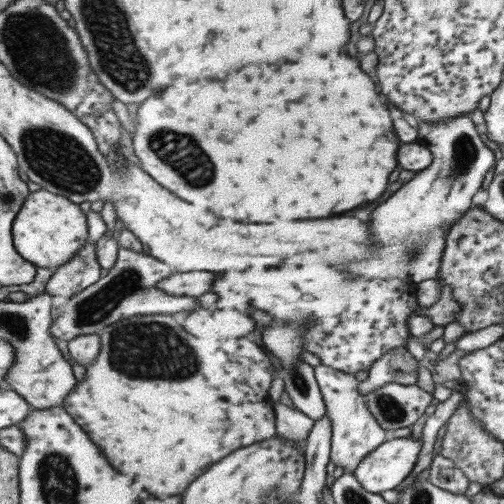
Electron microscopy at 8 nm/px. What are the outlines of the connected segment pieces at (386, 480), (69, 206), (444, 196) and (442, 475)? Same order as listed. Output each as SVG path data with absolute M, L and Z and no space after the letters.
M412 437L395 438L384 442L351 472L360 481L364 490L371 494L382 494L386 490L396 490L414 470L423 440Z
M46 190L32 192L18 212L12 226L14 246L22 258L34 263L37 267L62 266L68 262L84 244L88 242L88 224L86 215L80 205L59 194Z
M469 113L458 115L444 121L436 123L416 124L419 132L419 141L426 144L426 148L432 151L433 160L428 168L424 168L406 183L400 190L397 190L380 204L374 214L372 214L372 226L370 232L374 232L374 248L380 248L370 262L360 262L360 264L346 264L344 270L360 276L392 279L398 277L404 282L419 283L428 278L436 278L442 262L442 252L445 248L444 227L454 224L454 219L461 217L471 207L474 194L481 189L484 175L496 162L495 155L486 144L480 139L476 125L472 121Z
M440 454L433 458L429 480L434 486L458 495L464 495L470 486L470 480L454 462Z

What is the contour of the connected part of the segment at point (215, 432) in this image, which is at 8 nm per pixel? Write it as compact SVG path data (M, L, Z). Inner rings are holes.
M172 315L133 316L106 326L100 333L100 342L100 345L102 345L100 354L96 356L96 361L90 367L86 367L86 380L83 382L77 381L77 388L66 398L63 408L68 411L68 414L72 416L82 430L90 434L90 438L94 438L94 442L98 442L98 446L108 456L110 464L120 474L130 476L132 480L142 484L144 490L148 490L152 494L158 494L158 498L170 498L170 496L174 496L174 492L176 494L184 492L194 478L204 474L206 468L210 468L212 464L216 464L218 460L228 456L230 452L270 438L278 438L274 424L274 403L269 394L272 381L278 369L274 367L274 359L268 350L261 344L254 343L247 336L236 338L236 340L228 340L228 342L222 342L222 340L216 340L216 338L212 342L208 342L208 340L200 340L200 338L188 334L186 329ZM146 364L148 366L154 364L154 378L148 376L148 380L146 380Z

